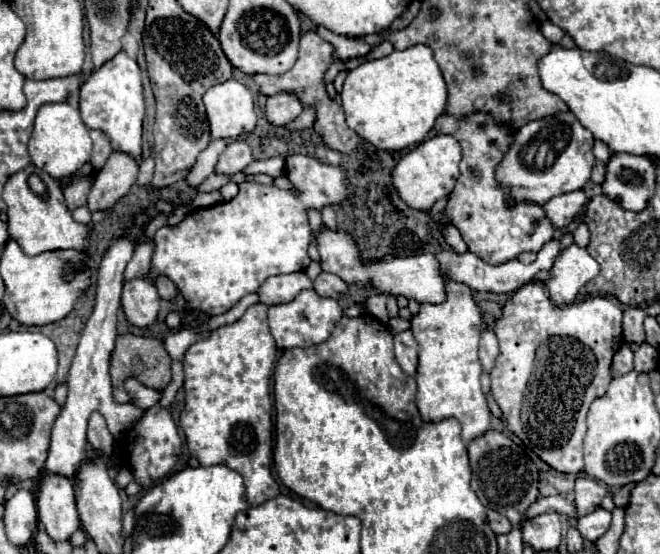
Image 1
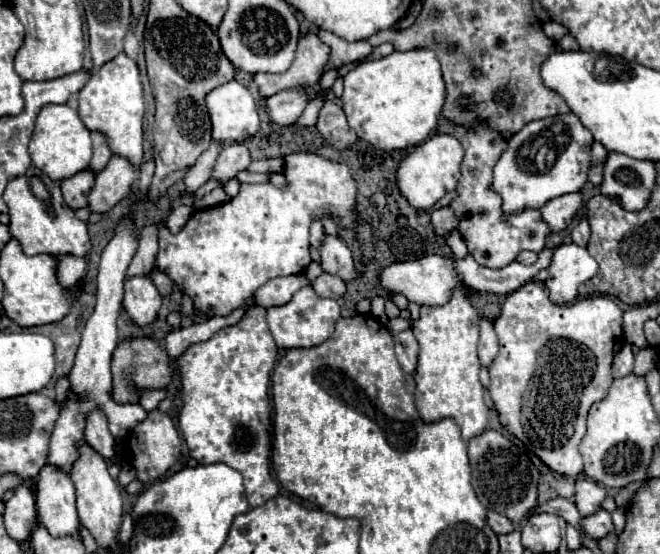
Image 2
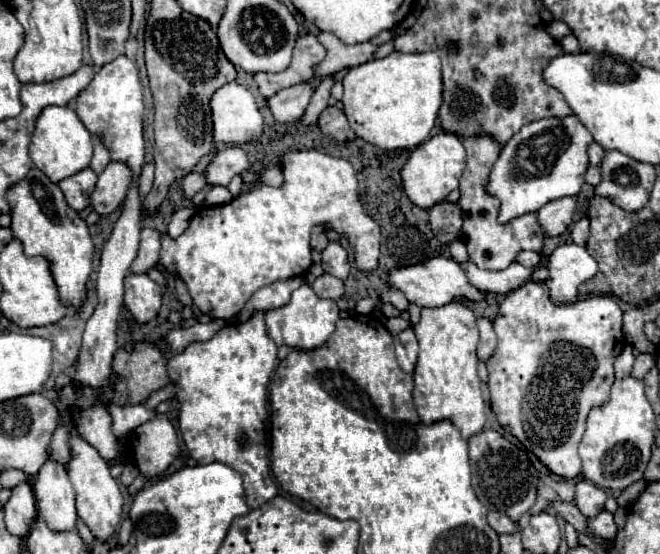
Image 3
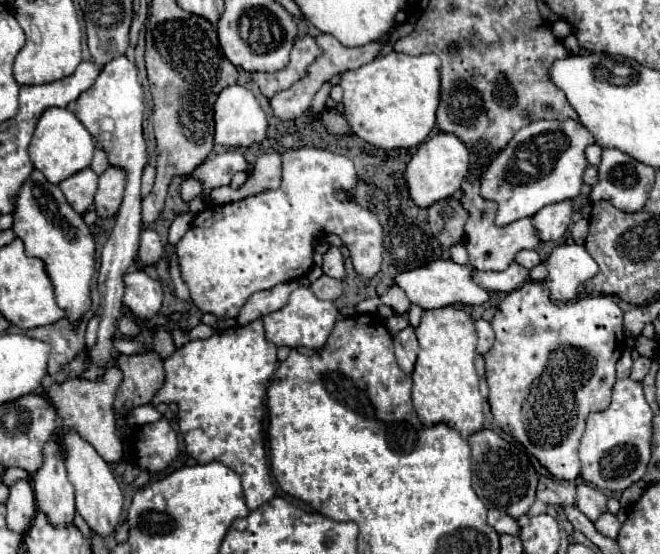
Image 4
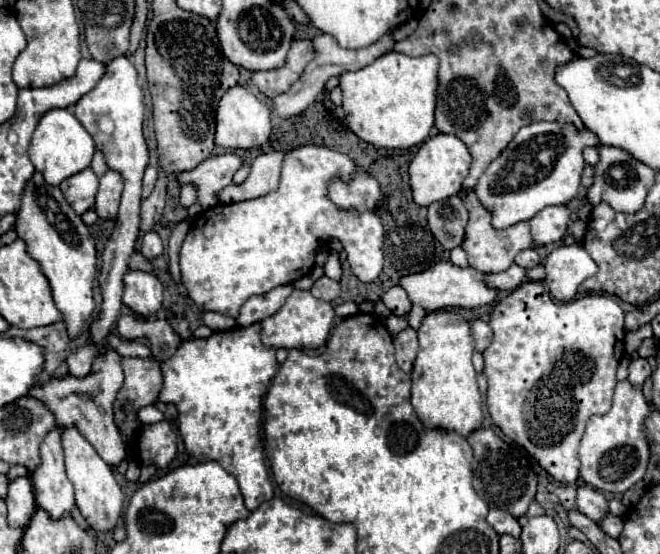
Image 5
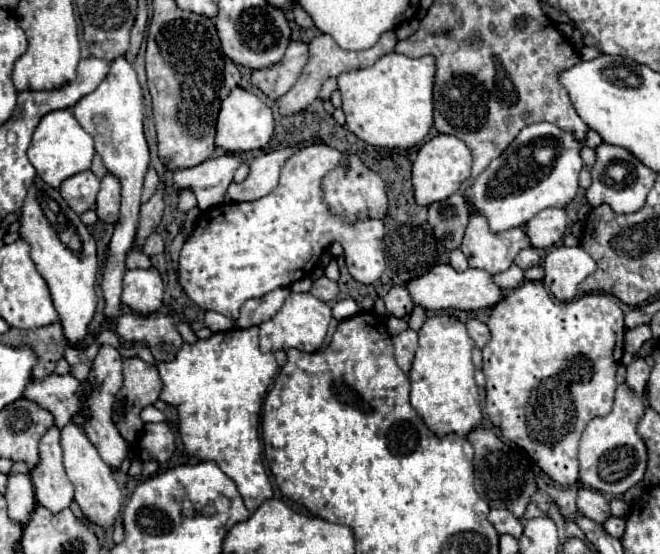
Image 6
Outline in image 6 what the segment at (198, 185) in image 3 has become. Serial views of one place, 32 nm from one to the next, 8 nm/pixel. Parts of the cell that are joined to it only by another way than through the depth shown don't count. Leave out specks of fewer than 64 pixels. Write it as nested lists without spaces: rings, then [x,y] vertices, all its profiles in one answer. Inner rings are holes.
[[[184,190],[184,192],[180,194],[180,198],[178,198],[178,210],[186,214],[186,212],[192,210],[194,206],[196,206],[196,198],[194,198],[194,194],[188,192],[188,190]]]

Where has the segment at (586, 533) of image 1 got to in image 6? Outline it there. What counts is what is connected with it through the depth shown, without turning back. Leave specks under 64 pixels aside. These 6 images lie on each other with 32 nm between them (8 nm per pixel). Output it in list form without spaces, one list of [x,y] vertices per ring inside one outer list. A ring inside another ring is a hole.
[[[612,516],[612,518],[608,518],[608,520],[604,522],[604,530],[606,530],[610,536],[614,536],[614,538],[622,538],[622,536],[624,536],[624,528],[626,528],[624,518]]]

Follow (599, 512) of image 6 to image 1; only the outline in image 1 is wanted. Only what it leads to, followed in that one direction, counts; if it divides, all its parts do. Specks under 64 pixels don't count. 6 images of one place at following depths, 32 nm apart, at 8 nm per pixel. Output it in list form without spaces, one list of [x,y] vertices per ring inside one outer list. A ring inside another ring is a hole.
[[[578,478],[576,480],[576,510],[580,516],[586,516],[590,512],[594,512],[596,508],[600,508],[602,498],[608,494],[606,484],[594,480],[594,478]]]

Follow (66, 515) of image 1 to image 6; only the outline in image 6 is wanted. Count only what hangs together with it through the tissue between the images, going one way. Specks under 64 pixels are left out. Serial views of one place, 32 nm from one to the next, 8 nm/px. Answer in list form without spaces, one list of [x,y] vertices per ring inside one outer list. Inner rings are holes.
[[[52,426],[40,440],[40,462],[30,472],[36,500],[60,512],[70,506],[74,498],[74,486],[68,480],[62,466],[62,448],[60,448],[60,428]]]

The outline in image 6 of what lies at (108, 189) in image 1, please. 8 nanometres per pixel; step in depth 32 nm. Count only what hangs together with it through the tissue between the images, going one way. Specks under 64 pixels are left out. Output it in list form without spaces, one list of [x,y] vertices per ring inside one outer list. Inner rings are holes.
[[[106,174],[102,178],[102,188],[96,198],[96,214],[106,224],[116,224],[120,216],[120,182]]]

